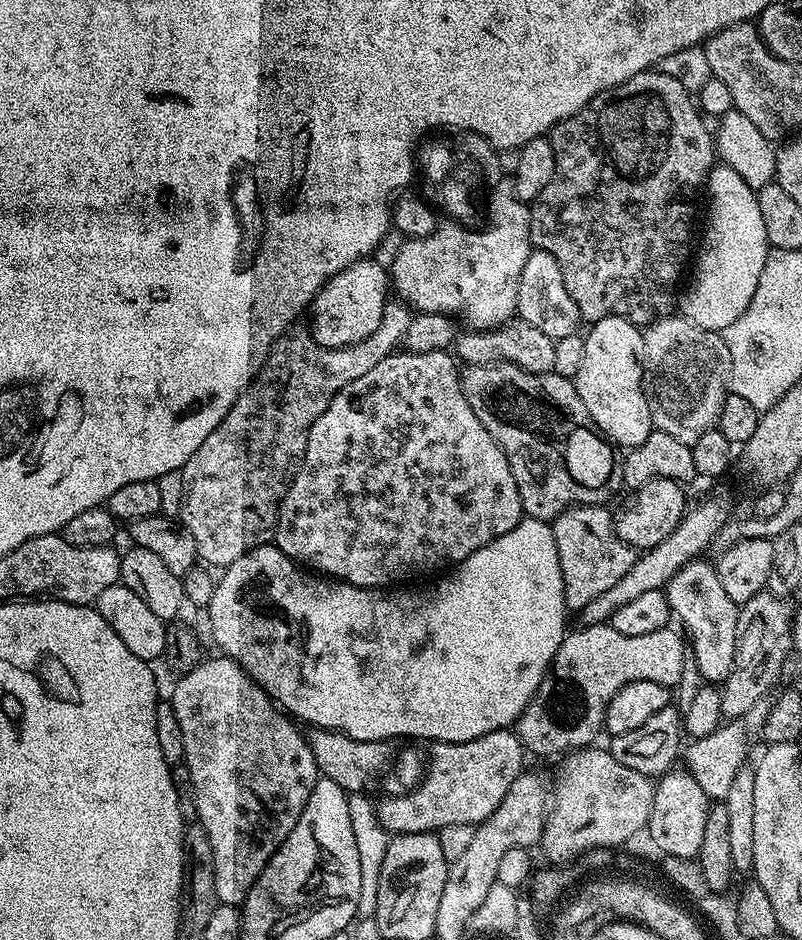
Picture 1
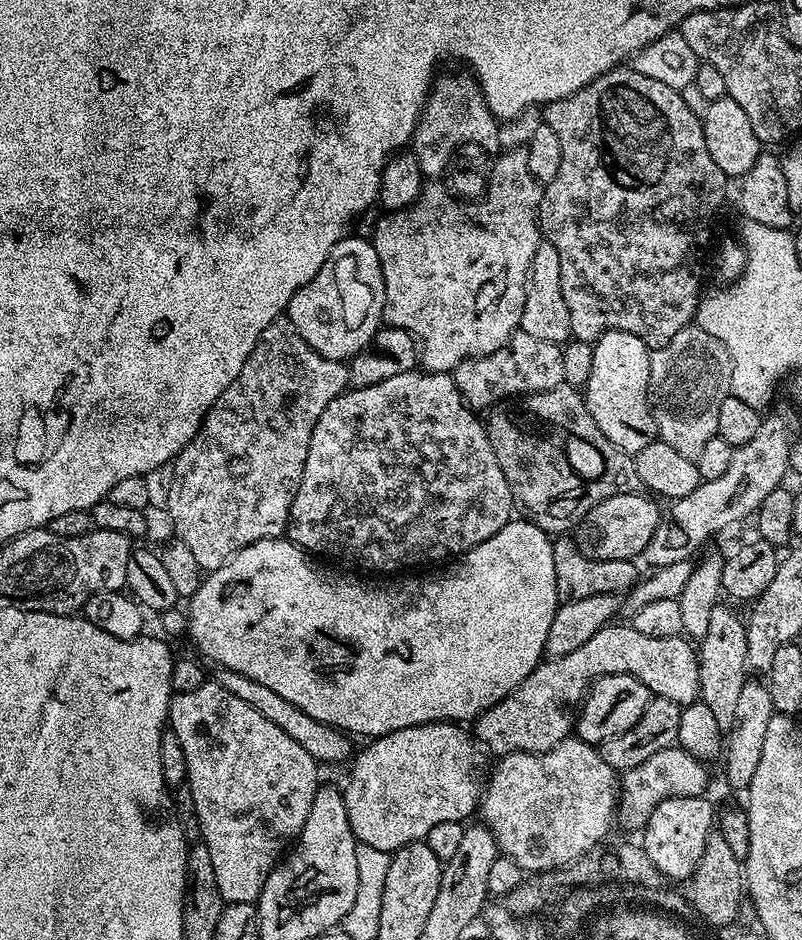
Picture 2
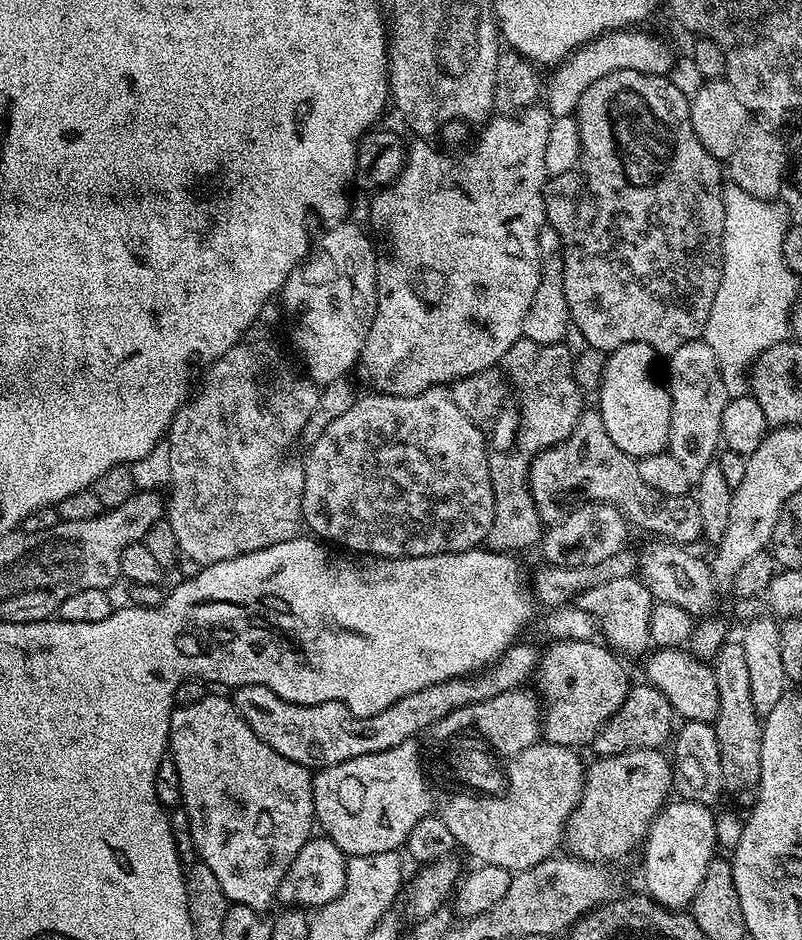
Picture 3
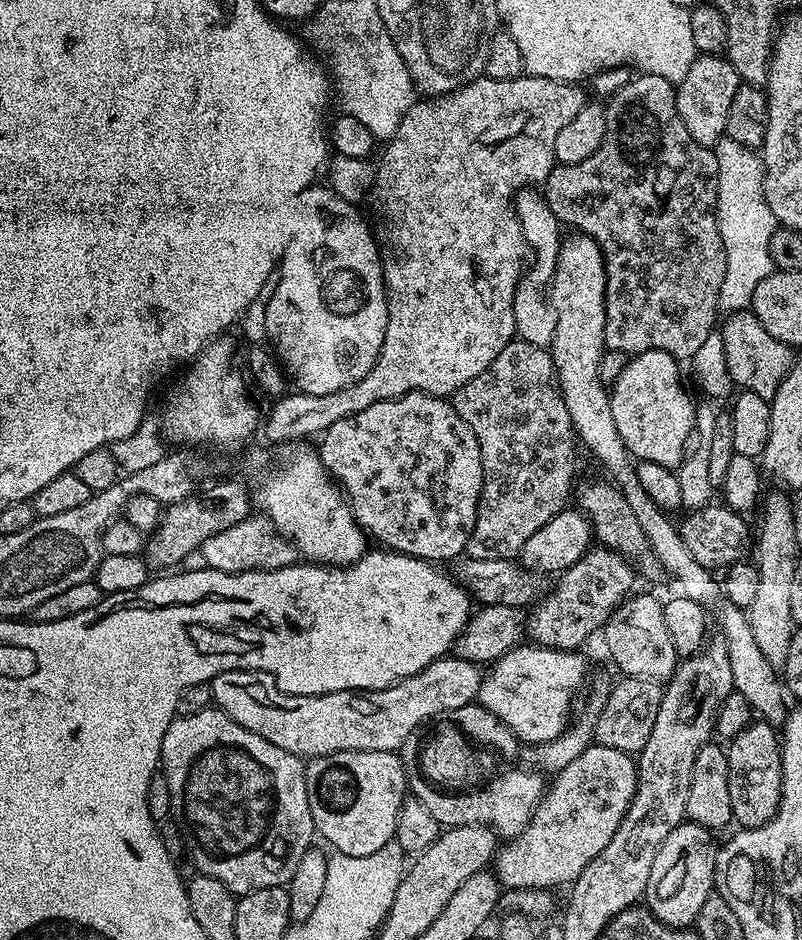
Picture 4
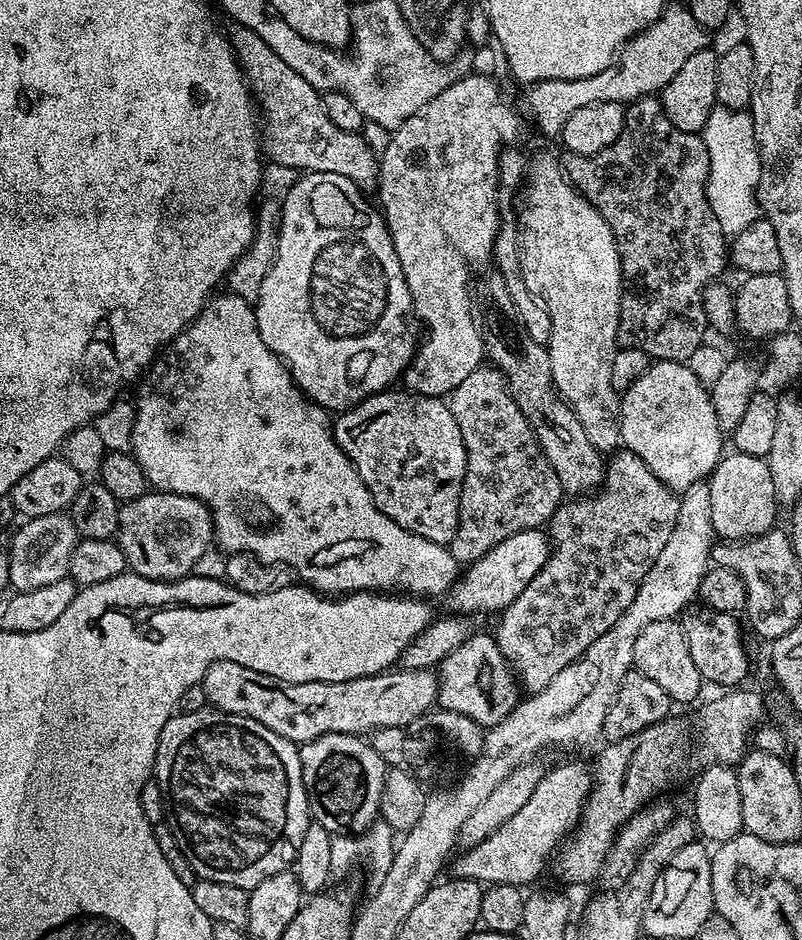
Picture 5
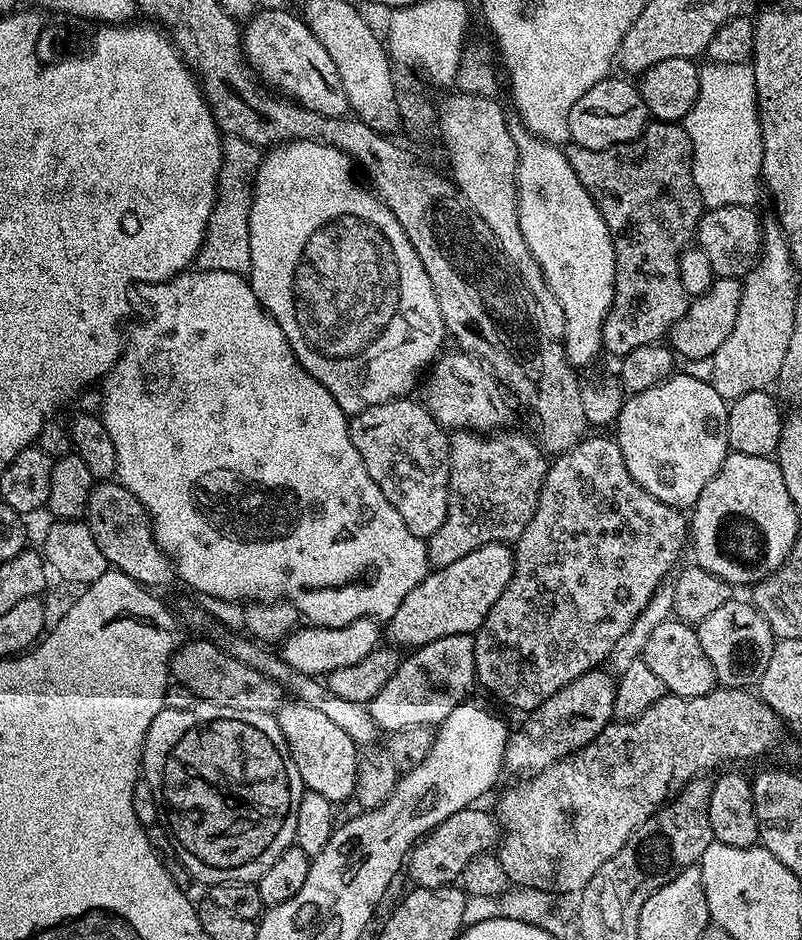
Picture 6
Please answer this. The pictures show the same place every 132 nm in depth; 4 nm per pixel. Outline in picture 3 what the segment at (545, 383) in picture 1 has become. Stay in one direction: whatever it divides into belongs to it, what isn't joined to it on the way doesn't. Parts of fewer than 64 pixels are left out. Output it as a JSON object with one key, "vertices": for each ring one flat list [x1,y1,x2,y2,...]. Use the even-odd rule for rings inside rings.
{"vertices":[[598,410,583,412,567,438,558,441,550,448,545,448,532,459,532,464,528,467,528,485,530,494,534,498,534,506,538,506,538,514,545,525,557,524,581,502,591,502,613,504,633,529,641,528,644,532,653,532,656,535,653,537,663,538,674,544,692,546,692,543,696,539,699,541,702,536,695,495,667,496,662,494,662,490,654,490,654,486,646,486,639,463,622,450,618,450,618,446,614,446,614,438,606,434,606,422,602,422,602,414]]}

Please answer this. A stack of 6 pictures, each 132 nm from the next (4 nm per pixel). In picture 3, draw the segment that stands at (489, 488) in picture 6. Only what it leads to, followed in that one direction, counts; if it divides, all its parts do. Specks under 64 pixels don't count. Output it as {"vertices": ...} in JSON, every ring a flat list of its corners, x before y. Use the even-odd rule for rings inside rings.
{"vertices":[[521,338,514,342,514,346,510,346,510,350,506,350,506,354,502,354,502,358,498,358,498,362,494,362,494,366,478,370,478,374,463,376,451,385,454,402,458,402,462,414,466,414,466,418,473,420,480,431,486,434,488,441,490,482,494,486,494,522,490,522,486,544,491,551,511,553,515,550,520,553,541,543,542,521,538,506,534,506,534,498,530,494,528,467,539,452,567,438,580,415,586,411,585,397,574,382,572,373,574,352,566,345,564,342,543,344]]}

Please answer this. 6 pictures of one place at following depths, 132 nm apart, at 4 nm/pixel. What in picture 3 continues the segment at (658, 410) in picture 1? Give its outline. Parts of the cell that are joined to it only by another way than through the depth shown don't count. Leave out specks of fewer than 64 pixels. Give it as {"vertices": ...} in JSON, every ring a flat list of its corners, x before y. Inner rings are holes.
{"vertices":[[702,338,686,342,686,346,678,346,678,350,674,350,667,360,666,387,672,407,667,451,672,453,695,482,702,470,714,462,721,447,720,415,730,397,726,394,726,386,722,386,718,358,714,358,714,350,710,350]]}

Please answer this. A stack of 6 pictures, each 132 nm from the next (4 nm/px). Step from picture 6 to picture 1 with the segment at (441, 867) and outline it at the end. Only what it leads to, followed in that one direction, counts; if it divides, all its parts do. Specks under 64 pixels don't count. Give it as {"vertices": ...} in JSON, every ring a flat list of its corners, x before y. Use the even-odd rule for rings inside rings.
{"vertices":[[761,702,758,706,754,706,754,710,746,710,746,714,739,716,737,720,721,723,720,727,710,734,695,737,689,748,687,745,682,756,683,763,691,776,698,778,698,786,702,786,709,801,723,802,726,794,730,794,730,786,734,782,738,770,749,763,748,743,751,742,755,732,757,735,758,730,763,729,768,710,769,705]]}

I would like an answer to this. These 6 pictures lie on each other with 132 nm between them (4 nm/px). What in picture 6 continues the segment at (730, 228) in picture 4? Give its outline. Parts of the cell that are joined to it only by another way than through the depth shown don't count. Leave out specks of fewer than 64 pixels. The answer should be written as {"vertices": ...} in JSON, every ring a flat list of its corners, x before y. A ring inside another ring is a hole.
{"vertices":[[708,62,705,65,700,68,698,98,682,121,692,143,694,186,698,186,698,194,708,208,721,208,722,206,746,208,755,205,756,195,762,192,760,167,764,147,760,133,760,109,756,103,754,70,748,62,742,64]]}

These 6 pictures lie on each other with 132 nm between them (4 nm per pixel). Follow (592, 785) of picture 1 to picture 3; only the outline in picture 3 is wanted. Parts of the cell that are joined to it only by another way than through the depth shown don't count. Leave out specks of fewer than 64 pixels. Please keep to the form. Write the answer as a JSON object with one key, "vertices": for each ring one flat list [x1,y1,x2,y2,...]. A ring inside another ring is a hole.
{"vertices":[[537,742,526,750,522,750,522,754,518,757,512,758,510,766,508,767,508,786,503,791,503,796,496,800,487,800,483,798,477,798,473,800,448,800,448,803,440,802,438,804,438,814,442,818,442,822,446,822,446,827,450,829,450,834,454,834,457,845,461,849,465,848,470,855,476,859,476,862,480,864,489,864,490,866,502,866,510,873,521,872,522,870,530,870,530,866,538,866,538,862,547,860,549,856,553,855,557,851,556,848,561,847,562,841,565,839,564,828,568,825,568,819,570,814,578,806,578,802,582,798,584,793,584,774,586,771,585,761,580,761,573,749,567,748,566,746,558,746,557,744,549,744,547,742]]}

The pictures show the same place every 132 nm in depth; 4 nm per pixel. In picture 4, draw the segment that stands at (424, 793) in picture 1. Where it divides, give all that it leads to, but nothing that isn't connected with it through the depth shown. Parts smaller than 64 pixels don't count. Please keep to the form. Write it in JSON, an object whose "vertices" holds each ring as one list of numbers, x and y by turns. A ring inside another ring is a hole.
{"vertices":[[350,750,349,752,335,752,325,756,311,757,304,765,304,777,306,778,306,794,310,802,310,814,312,815,312,826,317,833,320,832,333,844,333,849,342,854,351,856,365,856,374,854,374,850,382,850,382,846,393,843,396,835,396,823,398,822,398,810,406,798,408,792,408,775,404,772,405,761,399,760,396,752,379,752,378,750]]}

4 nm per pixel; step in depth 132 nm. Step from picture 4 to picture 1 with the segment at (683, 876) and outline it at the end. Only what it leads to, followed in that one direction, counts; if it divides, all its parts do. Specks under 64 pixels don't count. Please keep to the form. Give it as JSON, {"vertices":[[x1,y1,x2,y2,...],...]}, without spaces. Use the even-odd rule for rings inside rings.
{"vertices":[[676,766,659,777,654,787,656,793,646,829,647,839,653,840,664,856,699,857,710,801,702,786,698,786,698,778,691,776,687,767]]}

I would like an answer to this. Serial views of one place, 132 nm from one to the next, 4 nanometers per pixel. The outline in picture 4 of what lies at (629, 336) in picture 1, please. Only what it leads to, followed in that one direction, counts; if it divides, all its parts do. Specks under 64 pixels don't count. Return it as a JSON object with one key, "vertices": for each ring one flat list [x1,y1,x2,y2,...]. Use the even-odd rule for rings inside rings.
{"vertices":[[662,350,635,353,610,385,614,426,637,461,658,462,670,469,680,467,688,448,688,435,696,425,696,409,680,381,681,365]]}

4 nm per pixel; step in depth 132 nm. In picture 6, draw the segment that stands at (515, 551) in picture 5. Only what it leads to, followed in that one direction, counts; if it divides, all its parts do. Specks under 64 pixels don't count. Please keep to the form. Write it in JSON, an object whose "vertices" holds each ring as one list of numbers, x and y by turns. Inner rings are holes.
{"vertices":[[487,544,466,554,466,558,458,558,458,562,450,562,450,566,429,571,428,577,402,598,402,606,386,621,386,636,388,632,393,640,389,641,401,649,415,650,450,634,475,633,486,614,490,614,490,606,502,598,515,565,509,545]]}

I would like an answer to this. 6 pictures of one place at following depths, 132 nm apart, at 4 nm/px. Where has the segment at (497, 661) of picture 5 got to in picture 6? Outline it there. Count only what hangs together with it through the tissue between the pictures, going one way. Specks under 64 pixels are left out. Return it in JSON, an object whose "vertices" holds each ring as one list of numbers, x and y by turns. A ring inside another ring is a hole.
{"vertices":[[450,634,421,648,409,651,400,661,394,678,378,690,367,707,381,733,406,730,414,726,439,726,459,704,469,699,468,691,477,683,474,660,475,639,469,634]]}

